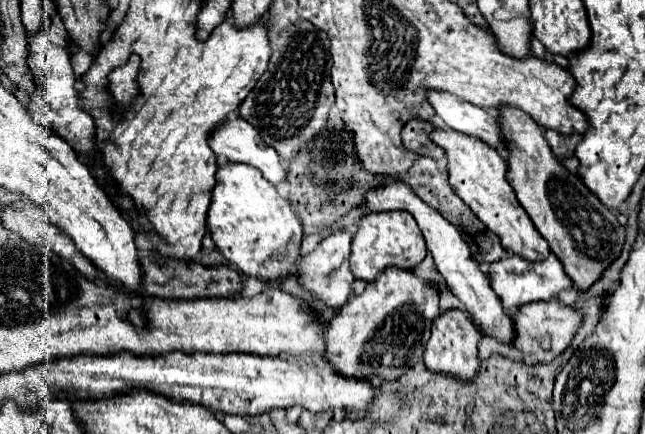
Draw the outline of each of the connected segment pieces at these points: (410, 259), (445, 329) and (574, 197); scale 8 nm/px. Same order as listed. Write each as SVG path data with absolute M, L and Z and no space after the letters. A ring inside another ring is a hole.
M371 212L359 222L359 230L351 242L351 272L355 278L371 282L385 268L403 268L413 270L427 256L427 246L423 234L409 212Z
M453 308L435 318L433 328L431 328L431 338L429 338L425 354L423 354L423 362L425 362L427 370L441 372L449 378L473 380L475 374L479 372L479 360L477 360L479 340L481 340L479 330L467 320L467 316L461 310Z
M503 104L503 108L499 108L497 120L499 120L499 126L503 128L503 136L507 136L507 144L511 144L511 152L507 152L507 180L513 186L519 204L525 208L525 212L529 214L539 234L545 236L551 252L559 256L559 262L563 264L563 270L567 272L567 276L573 280L575 288L579 292L587 292L603 276L603 272L619 258L625 244L625 228L617 222L617 216L613 210L603 208L599 198L591 194L575 174L567 172L559 164L559 160L553 156L543 136L543 130L539 128L539 124L535 126L531 116L523 114L515 106Z

